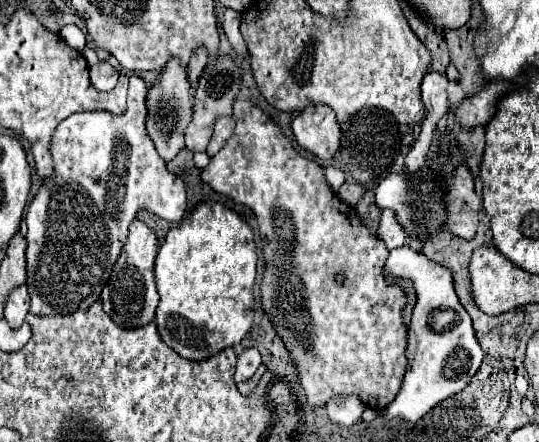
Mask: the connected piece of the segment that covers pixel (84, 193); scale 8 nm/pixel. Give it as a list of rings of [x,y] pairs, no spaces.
[[[131,75],[127,91],[127,111],[113,115],[107,111],[73,113],[61,121],[51,139],[53,173],[43,179],[39,193],[33,197],[27,221],[27,287],[31,295],[33,315],[59,315],[89,309],[99,299],[103,285],[121,253],[127,239],[127,227],[137,217],[137,211],[147,209],[169,222],[179,222],[185,213],[185,183],[165,169],[153,141],[147,135],[145,107],[147,83]]]

